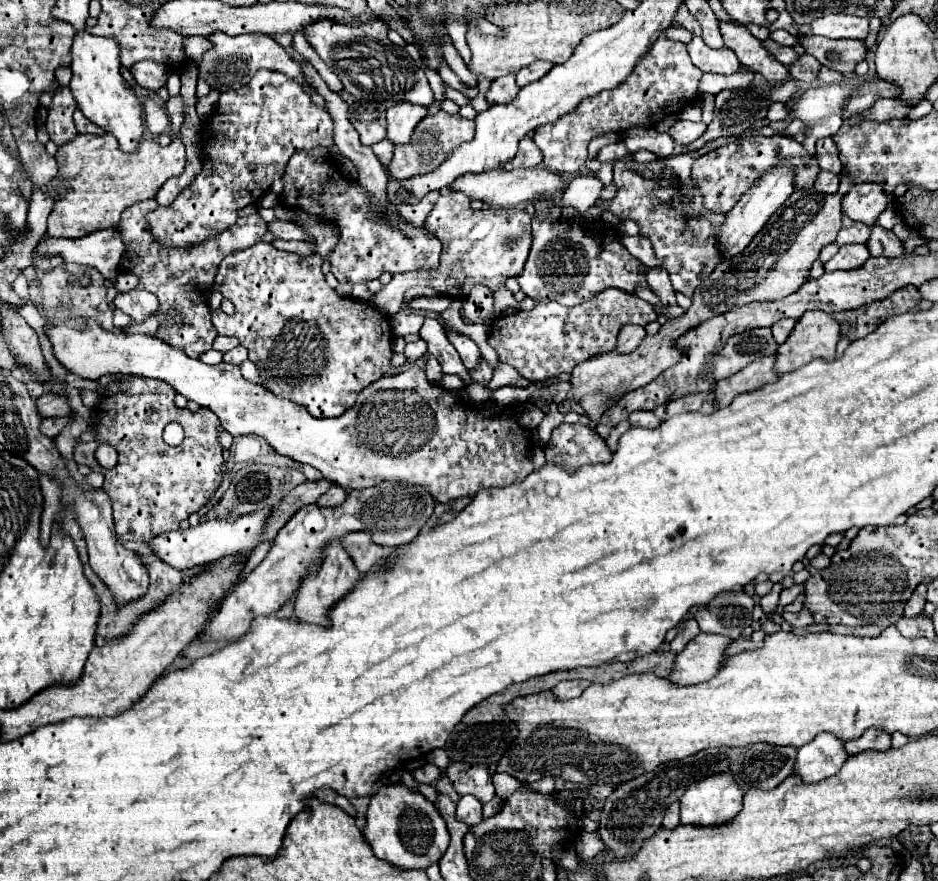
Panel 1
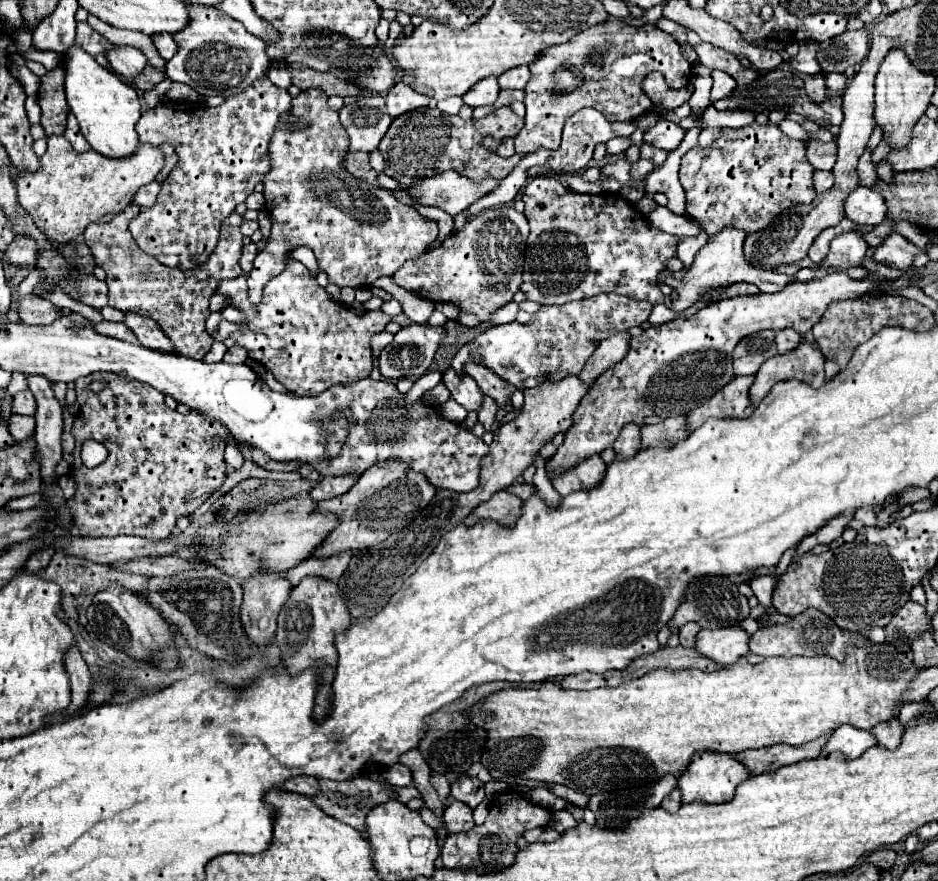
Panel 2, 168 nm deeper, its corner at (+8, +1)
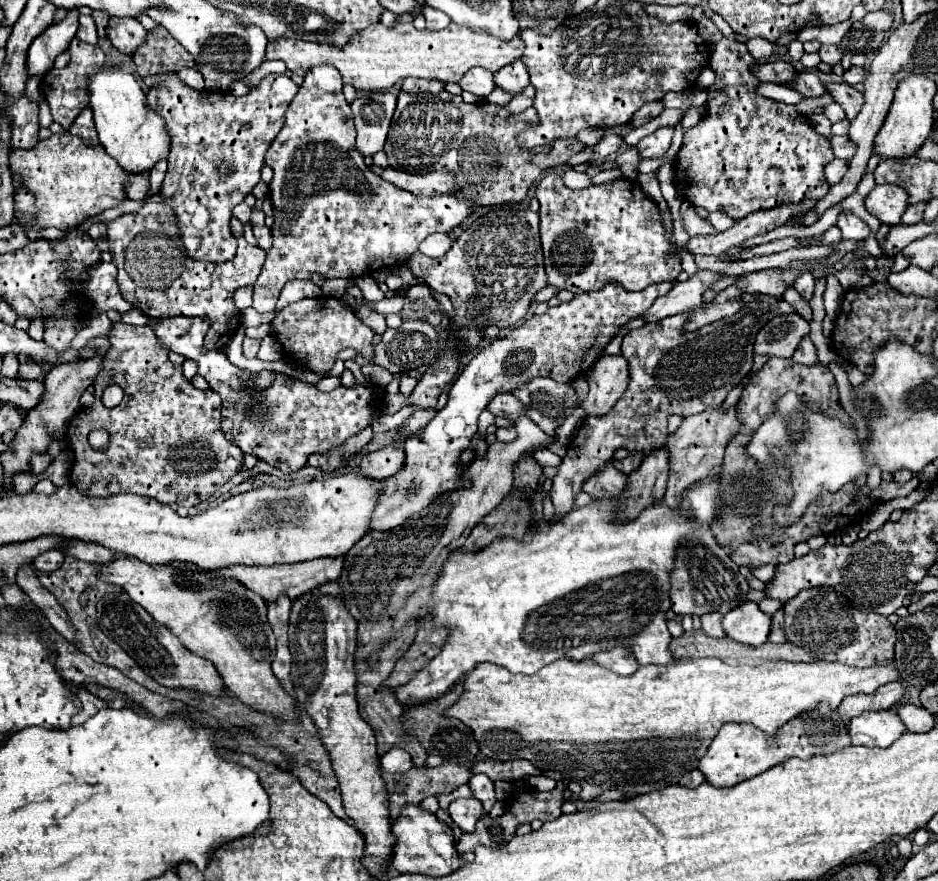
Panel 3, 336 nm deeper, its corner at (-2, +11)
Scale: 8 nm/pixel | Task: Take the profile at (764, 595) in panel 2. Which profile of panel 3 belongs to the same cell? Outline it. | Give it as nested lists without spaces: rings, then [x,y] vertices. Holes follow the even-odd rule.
[[[768,563],[768,565],[758,565],[758,567],[752,567],[750,571],[752,571],[752,575],[754,575],[756,579],[760,579],[760,581],[768,583],[768,581],[772,581],[772,577],[774,577],[774,571],[776,571],[776,567]]]

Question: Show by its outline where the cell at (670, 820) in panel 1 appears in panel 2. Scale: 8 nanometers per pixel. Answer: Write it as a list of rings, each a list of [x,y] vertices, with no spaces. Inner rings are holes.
[[[674,789],[674,791],[662,801],[660,807],[662,807],[664,811],[668,811],[668,813],[676,813],[676,811],[680,809],[680,805],[682,805],[682,803],[680,803],[680,797],[682,797],[682,795],[680,795],[680,789]]]

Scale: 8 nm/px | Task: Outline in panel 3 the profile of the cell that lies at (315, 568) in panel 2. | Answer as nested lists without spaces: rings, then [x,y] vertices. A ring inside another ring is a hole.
[[[342,557],[330,559],[312,559],[312,561],[304,561],[304,563],[294,563],[294,565],[272,565],[272,567],[242,567],[242,565],[232,565],[232,567],[224,567],[220,571],[216,571],[214,575],[226,581],[238,581],[242,583],[246,589],[252,589],[254,593],[260,593],[260,597],[266,603],[276,601],[278,597],[286,595],[290,599],[300,597],[302,593],[306,593],[308,589],[314,589],[326,581],[336,581],[340,577],[342,571]]]

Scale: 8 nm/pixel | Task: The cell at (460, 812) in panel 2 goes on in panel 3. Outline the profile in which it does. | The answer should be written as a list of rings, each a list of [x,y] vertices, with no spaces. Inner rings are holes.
[[[470,797],[470,799],[456,799],[450,803],[448,807],[452,821],[464,831],[464,833],[472,833],[476,821],[482,817],[482,805],[478,799]]]

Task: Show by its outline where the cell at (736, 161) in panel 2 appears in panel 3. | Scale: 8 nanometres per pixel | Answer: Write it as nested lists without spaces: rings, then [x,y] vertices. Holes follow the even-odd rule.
[[[722,37],[712,47],[710,67],[716,73],[716,81],[708,87],[706,113],[684,133],[684,143],[674,161],[676,181],[686,185],[686,199],[694,207],[704,207],[706,211],[724,211],[734,219],[744,219],[746,215],[772,209],[782,203],[798,203],[802,199],[822,199],[830,185],[824,177],[824,167],[834,159],[830,139],[816,133],[808,117],[798,113],[794,105],[766,99],[756,93],[760,81],[752,75],[750,67],[754,57],[742,43]]]

